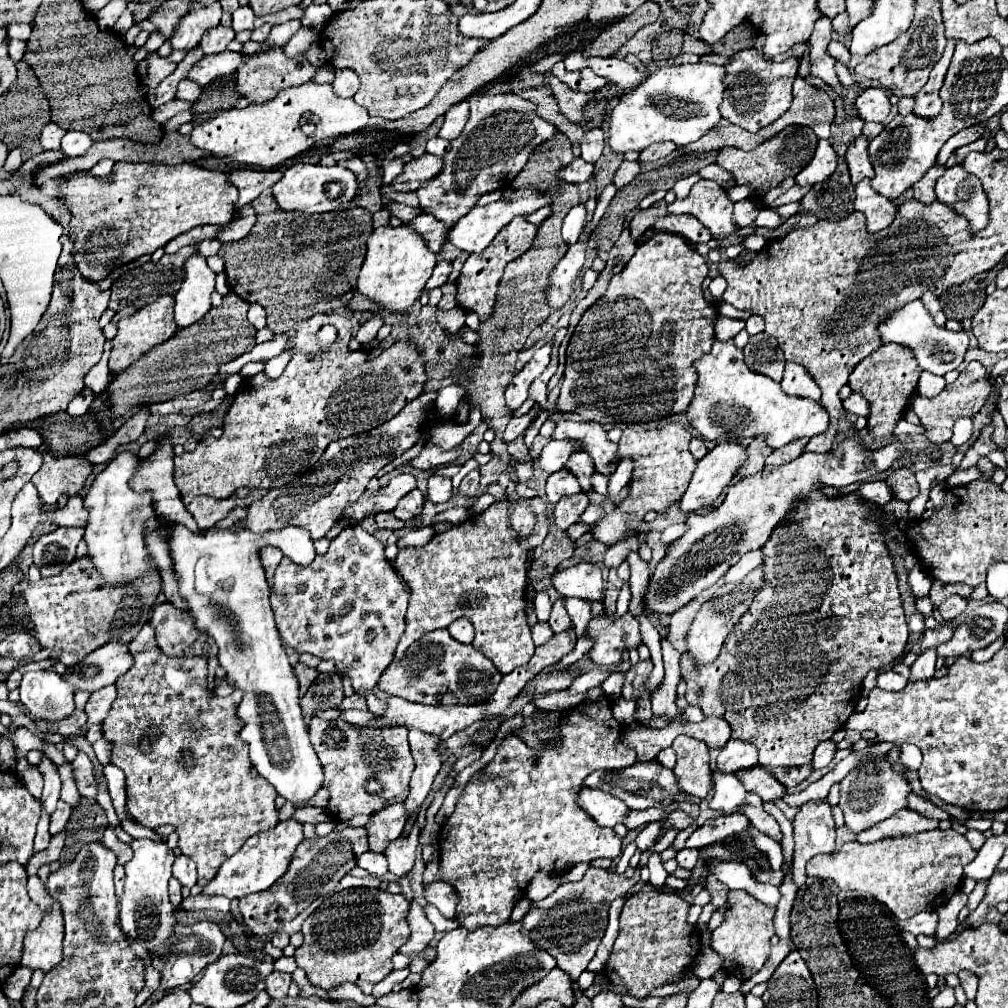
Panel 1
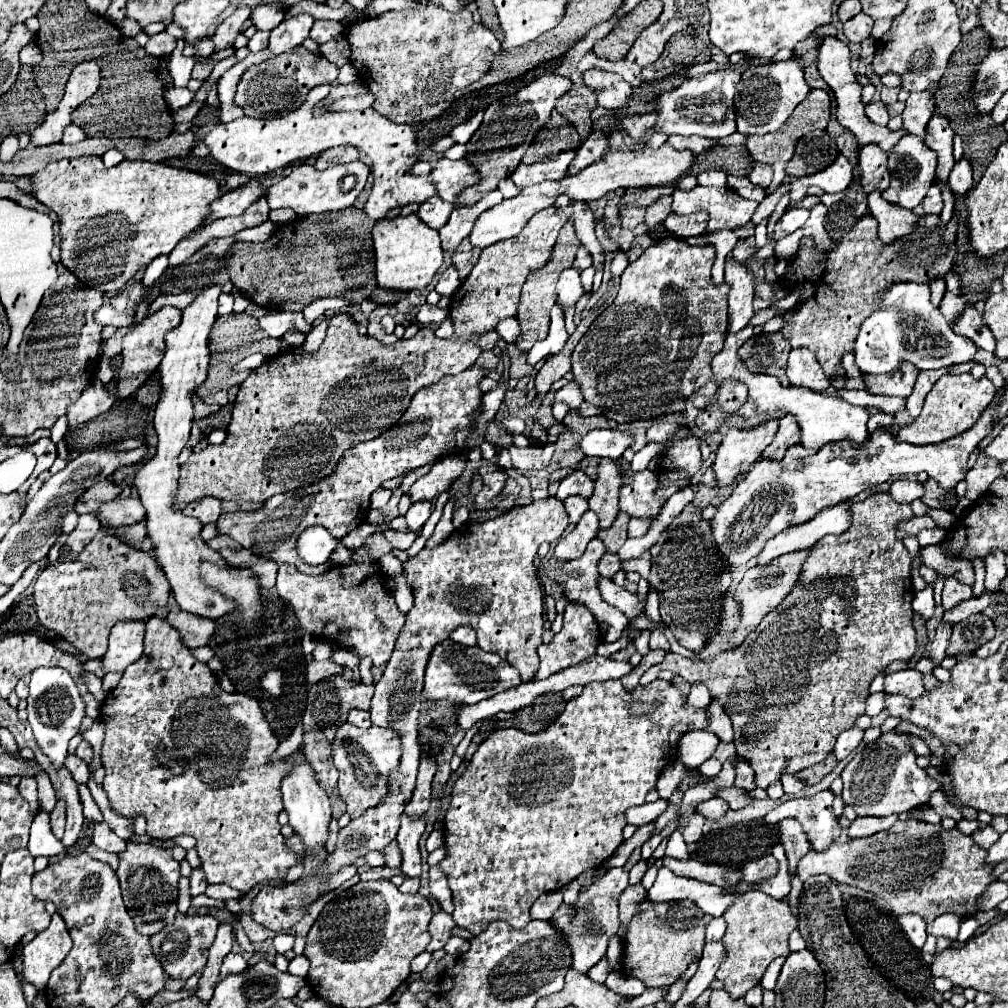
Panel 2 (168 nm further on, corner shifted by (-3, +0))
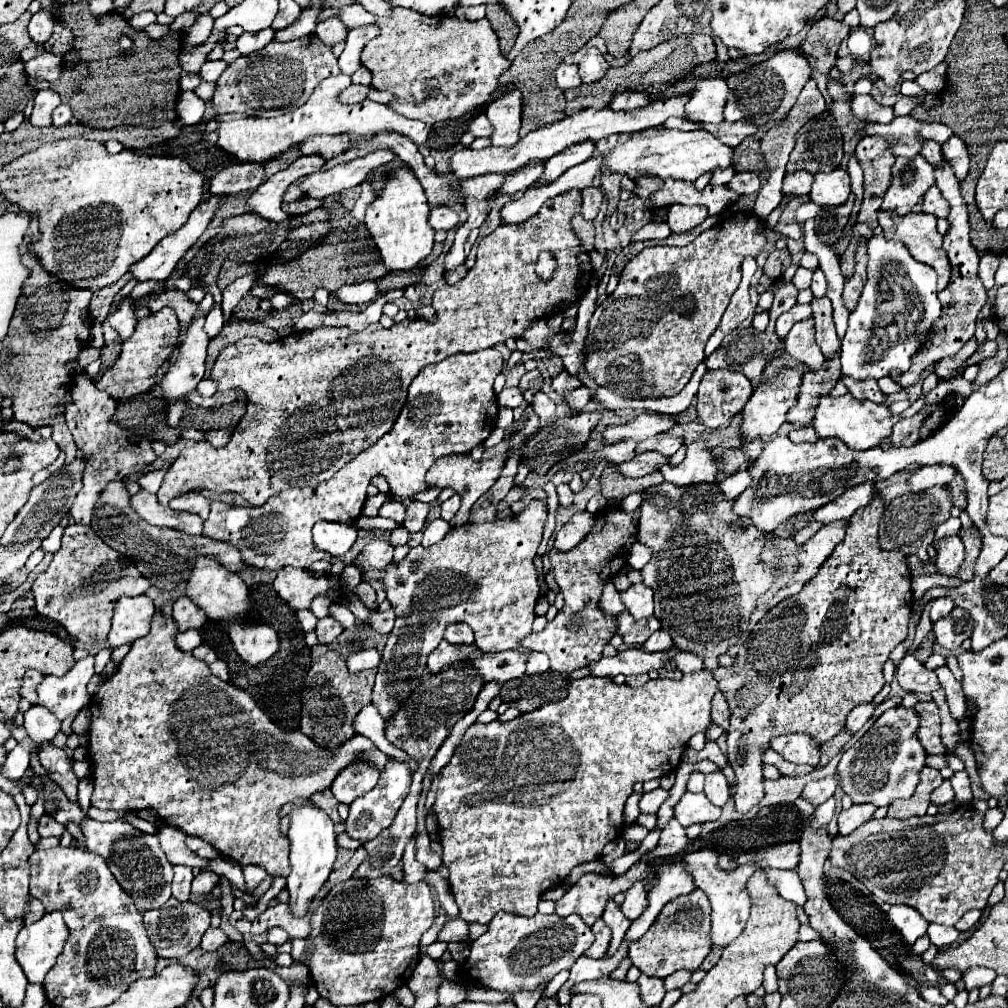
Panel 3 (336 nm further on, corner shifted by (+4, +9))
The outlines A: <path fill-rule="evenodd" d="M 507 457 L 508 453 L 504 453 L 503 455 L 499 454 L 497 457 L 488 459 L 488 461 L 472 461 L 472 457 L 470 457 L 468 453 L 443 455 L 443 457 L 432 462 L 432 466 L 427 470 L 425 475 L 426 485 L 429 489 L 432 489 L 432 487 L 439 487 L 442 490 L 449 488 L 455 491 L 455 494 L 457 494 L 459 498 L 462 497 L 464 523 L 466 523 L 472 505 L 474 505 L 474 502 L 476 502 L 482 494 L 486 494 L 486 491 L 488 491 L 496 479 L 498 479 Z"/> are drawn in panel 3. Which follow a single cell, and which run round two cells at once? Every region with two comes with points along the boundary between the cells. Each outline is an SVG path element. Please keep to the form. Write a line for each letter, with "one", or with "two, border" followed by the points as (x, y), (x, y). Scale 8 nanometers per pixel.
A: one

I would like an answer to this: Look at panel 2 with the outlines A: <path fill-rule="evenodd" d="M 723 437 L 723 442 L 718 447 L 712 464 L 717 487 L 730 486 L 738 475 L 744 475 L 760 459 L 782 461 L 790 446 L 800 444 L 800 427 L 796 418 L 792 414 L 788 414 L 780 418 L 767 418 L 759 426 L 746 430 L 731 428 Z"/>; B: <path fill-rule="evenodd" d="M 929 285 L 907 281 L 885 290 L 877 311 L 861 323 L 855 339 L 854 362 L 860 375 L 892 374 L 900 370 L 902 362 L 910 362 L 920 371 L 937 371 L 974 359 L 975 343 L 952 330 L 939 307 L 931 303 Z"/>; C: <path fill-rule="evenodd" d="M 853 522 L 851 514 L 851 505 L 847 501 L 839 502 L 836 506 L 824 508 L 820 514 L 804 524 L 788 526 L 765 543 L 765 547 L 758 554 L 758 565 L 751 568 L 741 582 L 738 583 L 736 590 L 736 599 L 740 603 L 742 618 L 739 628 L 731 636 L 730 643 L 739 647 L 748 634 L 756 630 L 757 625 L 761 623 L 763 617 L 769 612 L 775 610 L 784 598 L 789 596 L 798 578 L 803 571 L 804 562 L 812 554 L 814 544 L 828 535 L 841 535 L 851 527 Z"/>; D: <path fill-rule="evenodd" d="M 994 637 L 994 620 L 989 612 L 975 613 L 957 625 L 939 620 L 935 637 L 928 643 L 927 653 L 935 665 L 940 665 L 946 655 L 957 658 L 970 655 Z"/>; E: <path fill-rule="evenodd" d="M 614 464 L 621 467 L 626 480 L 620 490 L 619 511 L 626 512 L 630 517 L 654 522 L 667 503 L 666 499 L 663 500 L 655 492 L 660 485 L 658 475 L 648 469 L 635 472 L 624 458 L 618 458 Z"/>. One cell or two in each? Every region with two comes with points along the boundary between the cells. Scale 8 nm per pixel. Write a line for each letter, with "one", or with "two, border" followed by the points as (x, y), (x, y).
A: two, border (779, 418), (776, 434), (764, 449), (760, 456), (761, 458)
B: one
C: two, border (813, 547), (790, 551), (758, 565)
D: two, border (952, 625), (945, 648), (946, 654)
E: one

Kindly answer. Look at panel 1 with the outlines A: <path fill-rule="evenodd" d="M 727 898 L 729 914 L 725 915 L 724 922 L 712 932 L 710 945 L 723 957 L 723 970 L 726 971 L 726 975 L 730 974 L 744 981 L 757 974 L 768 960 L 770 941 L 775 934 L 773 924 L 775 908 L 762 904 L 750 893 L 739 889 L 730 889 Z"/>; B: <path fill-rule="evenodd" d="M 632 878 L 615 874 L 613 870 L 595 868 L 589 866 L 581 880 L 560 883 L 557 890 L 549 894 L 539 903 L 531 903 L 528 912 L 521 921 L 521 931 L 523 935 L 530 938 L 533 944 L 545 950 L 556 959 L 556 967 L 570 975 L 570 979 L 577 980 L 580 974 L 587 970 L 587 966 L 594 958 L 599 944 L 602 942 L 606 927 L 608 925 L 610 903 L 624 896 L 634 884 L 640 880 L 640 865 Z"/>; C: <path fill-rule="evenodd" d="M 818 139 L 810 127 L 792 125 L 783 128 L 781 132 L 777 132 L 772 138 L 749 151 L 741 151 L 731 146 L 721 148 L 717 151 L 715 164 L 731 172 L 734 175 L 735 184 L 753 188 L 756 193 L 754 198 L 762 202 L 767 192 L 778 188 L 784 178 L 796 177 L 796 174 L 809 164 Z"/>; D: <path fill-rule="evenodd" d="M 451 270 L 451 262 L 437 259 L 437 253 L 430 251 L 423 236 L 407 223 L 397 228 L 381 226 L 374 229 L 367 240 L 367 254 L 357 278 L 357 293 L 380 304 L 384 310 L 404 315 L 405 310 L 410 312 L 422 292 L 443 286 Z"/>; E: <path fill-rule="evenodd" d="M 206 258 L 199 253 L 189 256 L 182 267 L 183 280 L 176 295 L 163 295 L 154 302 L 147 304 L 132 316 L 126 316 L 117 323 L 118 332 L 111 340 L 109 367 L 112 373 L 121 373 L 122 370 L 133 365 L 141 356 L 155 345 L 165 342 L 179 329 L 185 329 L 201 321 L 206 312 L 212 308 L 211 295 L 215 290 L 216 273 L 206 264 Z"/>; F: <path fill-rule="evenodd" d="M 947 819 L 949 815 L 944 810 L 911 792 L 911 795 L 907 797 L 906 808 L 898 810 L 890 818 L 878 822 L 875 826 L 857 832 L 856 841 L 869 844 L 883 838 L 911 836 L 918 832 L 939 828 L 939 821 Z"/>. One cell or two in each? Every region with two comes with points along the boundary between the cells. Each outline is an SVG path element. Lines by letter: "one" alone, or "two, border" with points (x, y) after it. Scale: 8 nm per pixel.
A: one
B: one
C: one
D: two, border (437, 259), (424, 286), (425, 289)
E: two, border (174, 297), (173, 319), (178, 329)
F: two, border (905, 808), (917, 811), (925, 817), (939, 820)

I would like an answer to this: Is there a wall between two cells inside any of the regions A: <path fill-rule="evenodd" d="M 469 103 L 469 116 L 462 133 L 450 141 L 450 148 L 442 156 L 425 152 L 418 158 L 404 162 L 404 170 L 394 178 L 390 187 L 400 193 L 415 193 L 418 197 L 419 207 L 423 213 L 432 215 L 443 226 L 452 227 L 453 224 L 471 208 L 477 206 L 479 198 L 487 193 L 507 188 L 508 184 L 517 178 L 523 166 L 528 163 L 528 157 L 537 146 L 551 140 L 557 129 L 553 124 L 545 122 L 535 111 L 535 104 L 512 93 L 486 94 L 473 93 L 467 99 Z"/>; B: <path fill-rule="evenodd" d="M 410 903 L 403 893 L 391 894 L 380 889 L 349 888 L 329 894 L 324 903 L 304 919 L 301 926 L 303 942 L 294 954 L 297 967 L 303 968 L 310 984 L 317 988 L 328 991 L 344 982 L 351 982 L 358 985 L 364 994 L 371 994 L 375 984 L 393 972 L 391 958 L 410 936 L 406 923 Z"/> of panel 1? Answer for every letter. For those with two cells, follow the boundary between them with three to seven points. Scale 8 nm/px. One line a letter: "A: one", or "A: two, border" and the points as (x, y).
A: two, border (441, 156), (442, 165), (439, 171), (432, 178), (426, 179), (414, 192)
B: one

